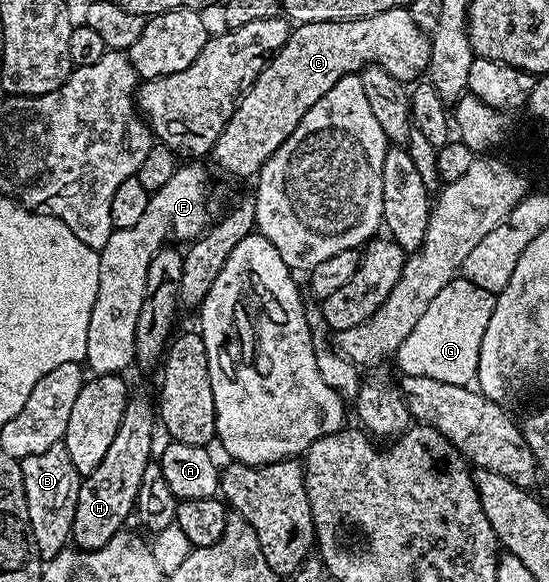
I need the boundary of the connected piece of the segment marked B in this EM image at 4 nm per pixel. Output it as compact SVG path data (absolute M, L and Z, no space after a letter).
M61 444L37 456L22 459L25 500L29 508L31 535L37 544L39 557L46 560L68 549L73 528L73 512L77 512L77 492L81 476L69 460L69 452Z

